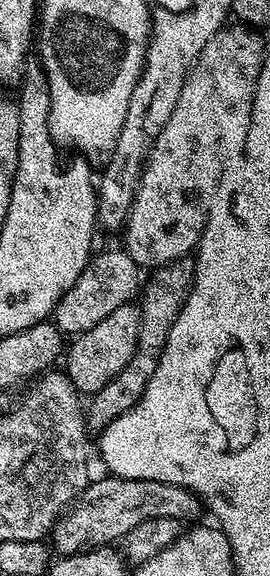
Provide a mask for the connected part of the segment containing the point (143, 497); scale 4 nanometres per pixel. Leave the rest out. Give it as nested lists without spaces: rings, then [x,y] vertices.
[[[107,477],[89,482],[82,501],[77,502],[63,517],[56,520],[50,536],[50,547],[57,556],[76,555],[94,547],[107,547],[123,540],[130,529],[142,525],[142,521],[154,521],[154,517],[179,519],[181,524],[192,525],[206,508],[200,496],[182,485],[170,485],[166,481],[145,479],[117,479]]]

